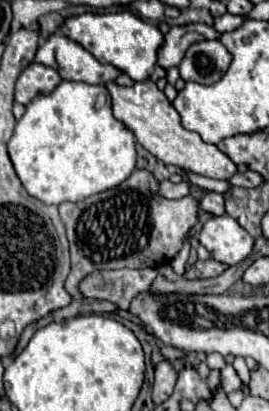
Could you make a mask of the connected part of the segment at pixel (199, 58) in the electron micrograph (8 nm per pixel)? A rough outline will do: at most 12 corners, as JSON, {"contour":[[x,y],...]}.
{"contour":[[219,40],[193,44],[181,78],[215,84],[231,56]]}

